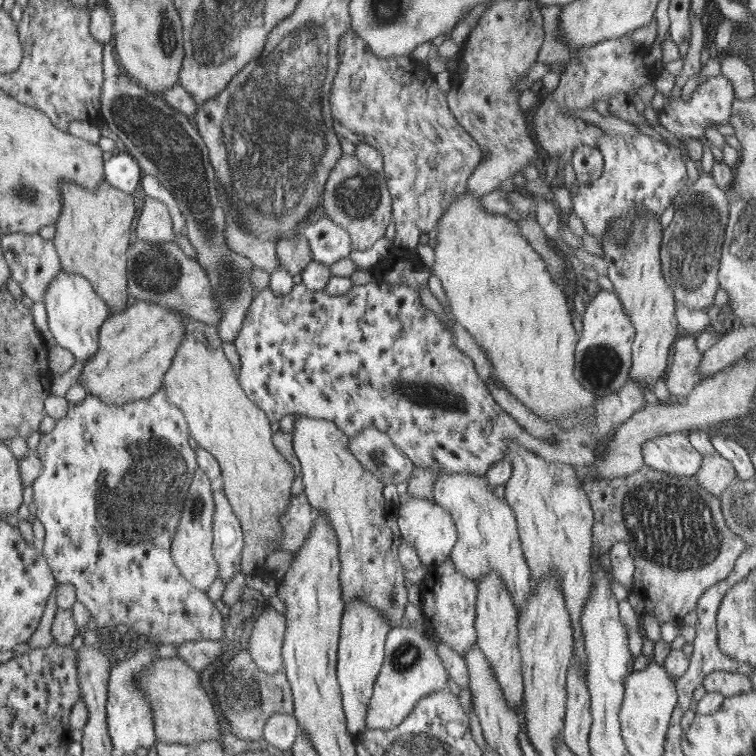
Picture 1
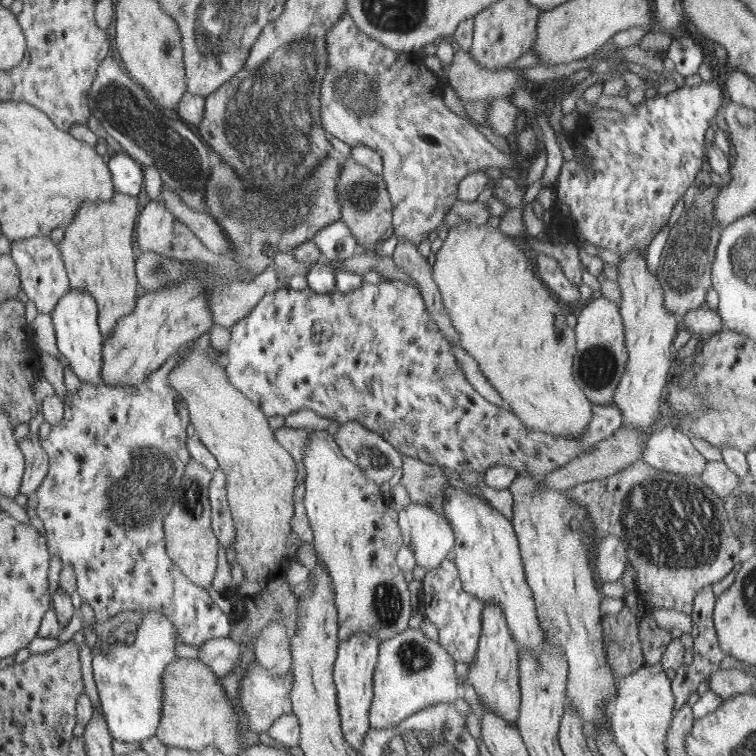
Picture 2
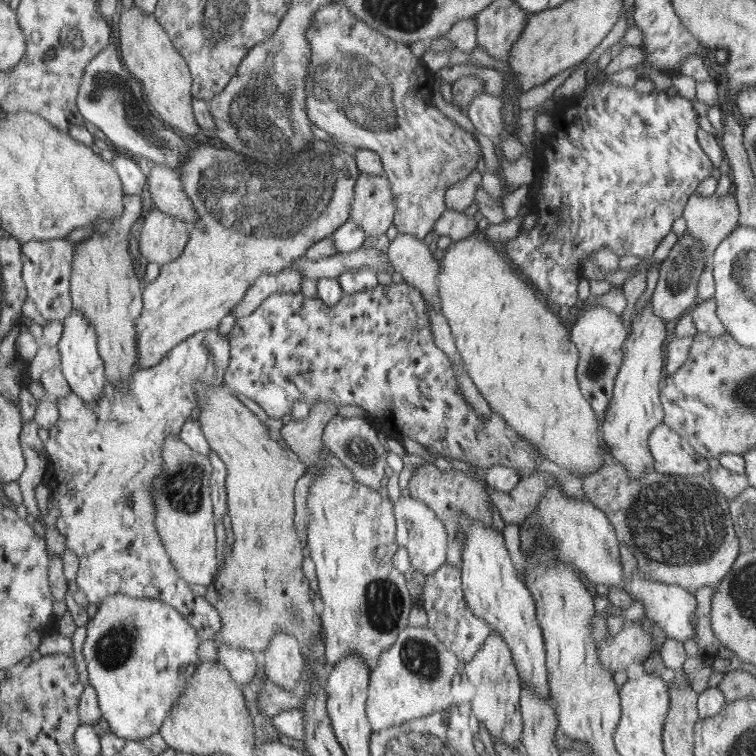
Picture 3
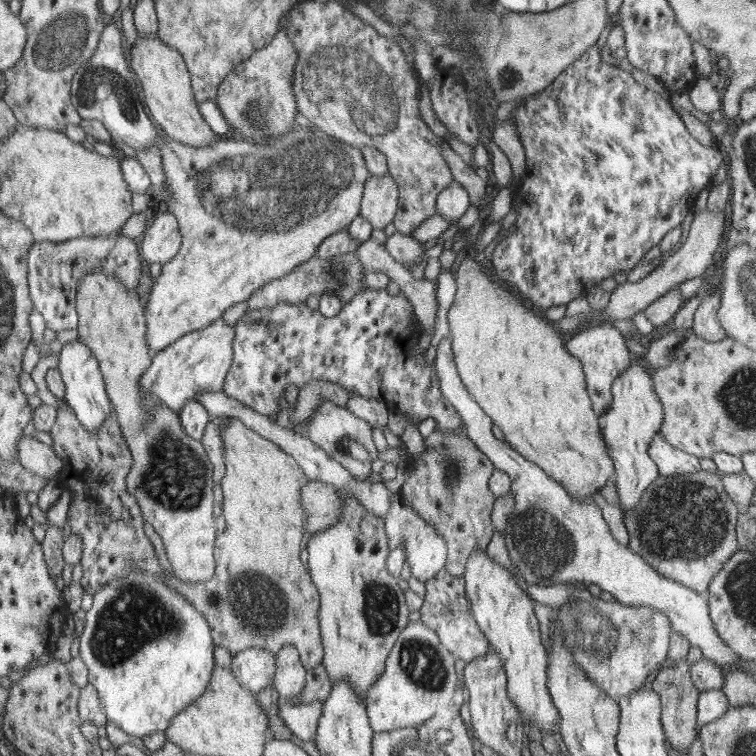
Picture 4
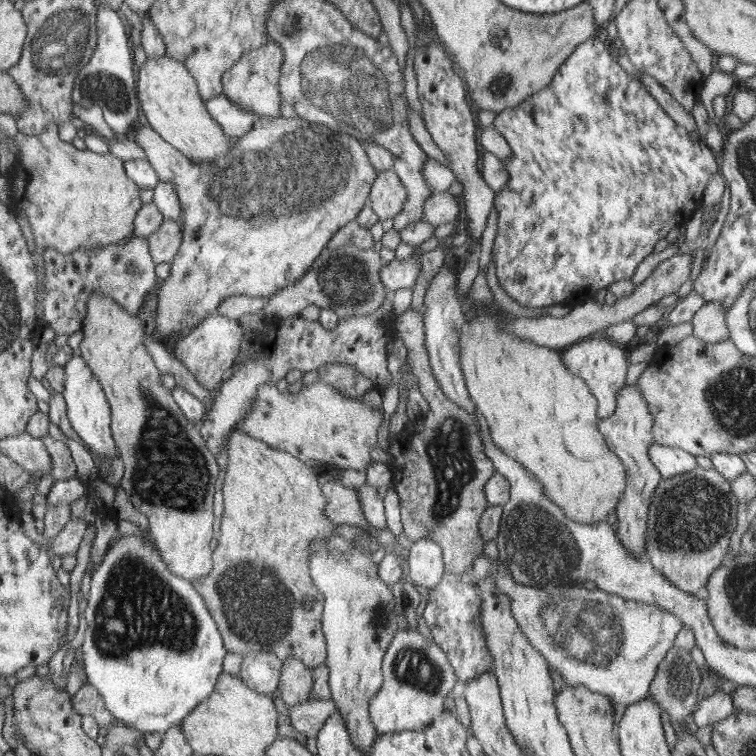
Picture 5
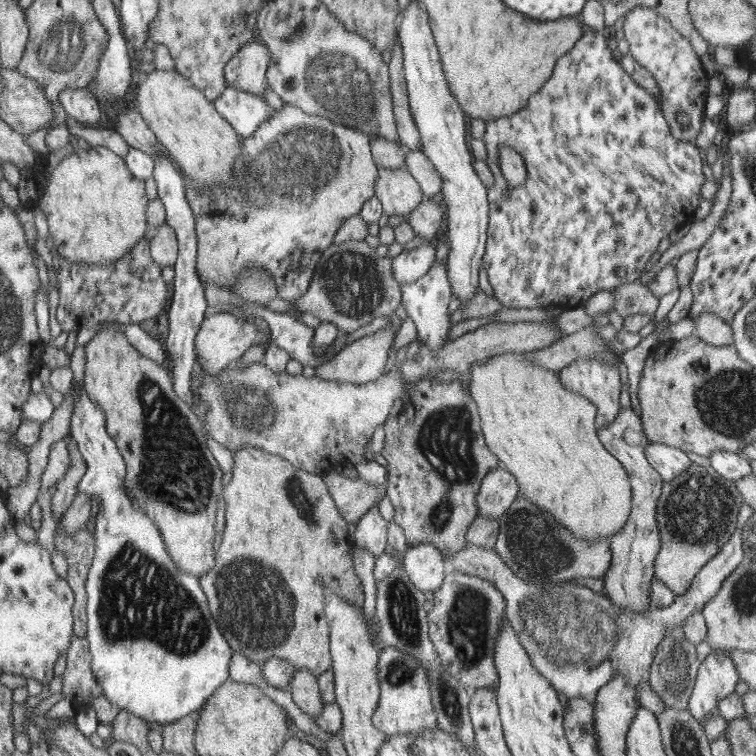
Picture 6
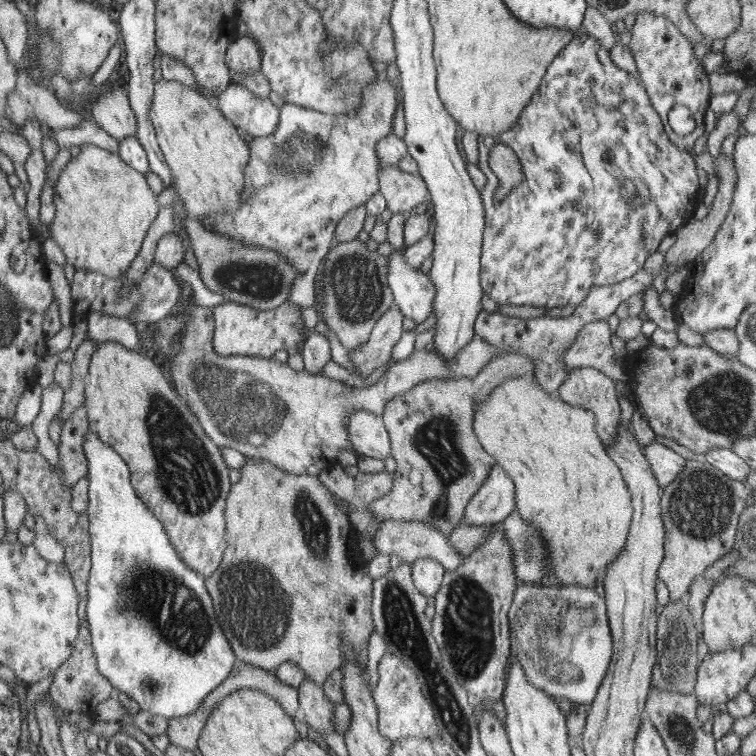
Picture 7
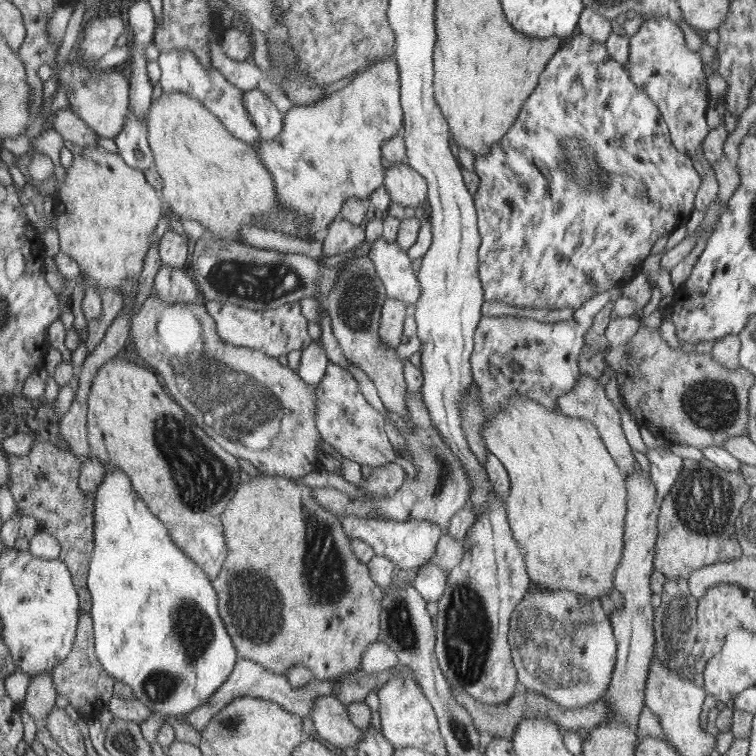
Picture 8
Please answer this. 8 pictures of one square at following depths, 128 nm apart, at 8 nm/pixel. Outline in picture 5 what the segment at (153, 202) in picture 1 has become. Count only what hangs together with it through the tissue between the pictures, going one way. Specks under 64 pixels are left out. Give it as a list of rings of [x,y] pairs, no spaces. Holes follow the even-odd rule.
[[[163,219],[159,226],[145,237],[147,241],[148,253],[154,264],[160,262],[170,263],[179,250],[181,234],[176,221]]]

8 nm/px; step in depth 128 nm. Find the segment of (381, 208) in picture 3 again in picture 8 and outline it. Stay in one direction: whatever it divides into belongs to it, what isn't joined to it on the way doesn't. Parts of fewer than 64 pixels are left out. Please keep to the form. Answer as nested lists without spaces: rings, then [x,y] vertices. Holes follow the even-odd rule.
[[[405,162],[389,164],[384,169],[384,189],[391,202],[419,209],[427,197],[427,182]]]

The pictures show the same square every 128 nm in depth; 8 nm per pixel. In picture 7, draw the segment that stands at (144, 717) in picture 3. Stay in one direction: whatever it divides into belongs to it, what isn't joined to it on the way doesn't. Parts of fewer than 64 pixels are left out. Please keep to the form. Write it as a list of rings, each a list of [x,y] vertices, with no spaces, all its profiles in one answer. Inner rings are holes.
[[[87,430],[82,444],[82,451],[86,458],[88,505],[85,512],[88,518],[88,533],[90,536],[90,569],[86,582],[85,618],[88,631],[92,633],[92,647],[93,652],[96,653],[97,668],[104,675],[104,678],[108,680],[108,683],[113,685],[113,688],[117,688],[118,692],[126,694],[138,704],[138,708],[145,710],[145,712],[157,717],[163,716],[166,719],[194,713],[203,700],[228,678],[228,675],[232,672],[232,667],[235,666],[237,661],[232,645],[220,628],[215,610],[211,608],[211,600],[207,596],[208,591],[204,584],[204,577],[181,561],[160,520],[153,516],[152,511],[144,504],[144,501],[136,495],[136,491],[132,487],[130,468],[127,462],[116,452],[116,449],[112,449],[94,432]]]

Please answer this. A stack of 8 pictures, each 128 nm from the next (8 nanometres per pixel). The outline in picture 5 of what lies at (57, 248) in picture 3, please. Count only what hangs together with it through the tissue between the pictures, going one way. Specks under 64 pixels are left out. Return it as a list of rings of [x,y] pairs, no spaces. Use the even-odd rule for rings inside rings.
[[[129,236],[125,242],[88,249],[79,247],[68,253],[45,248],[41,258],[45,292],[37,292],[37,301],[43,311],[44,326],[49,327],[53,335],[69,336],[81,330],[87,298],[91,294],[103,294],[119,304],[125,312],[137,317],[144,296],[157,281],[153,270],[155,264],[148,253],[145,237]]]

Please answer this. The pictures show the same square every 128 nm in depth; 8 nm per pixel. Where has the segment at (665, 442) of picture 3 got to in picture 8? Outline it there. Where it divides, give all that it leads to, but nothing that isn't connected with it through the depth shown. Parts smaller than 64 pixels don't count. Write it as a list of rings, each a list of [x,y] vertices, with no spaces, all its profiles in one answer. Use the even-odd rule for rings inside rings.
[[[647,448],[646,459],[648,460],[648,470],[651,482],[655,487],[655,502],[659,506],[663,497],[673,486],[675,479],[679,476],[682,459],[664,448]]]

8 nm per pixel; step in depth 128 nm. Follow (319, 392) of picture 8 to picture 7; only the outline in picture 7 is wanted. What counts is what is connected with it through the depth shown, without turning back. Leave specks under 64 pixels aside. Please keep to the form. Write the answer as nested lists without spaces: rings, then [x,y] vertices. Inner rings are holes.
[[[363,409],[351,411],[345,417],[351,450],[357,456],[384,459],[391,454],[391,442],[383,418]]]

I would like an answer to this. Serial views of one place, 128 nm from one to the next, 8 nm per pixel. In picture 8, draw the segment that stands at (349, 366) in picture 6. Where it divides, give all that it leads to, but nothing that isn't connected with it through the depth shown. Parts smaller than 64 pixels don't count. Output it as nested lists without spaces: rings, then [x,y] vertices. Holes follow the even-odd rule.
[[[388,298],[384,300],[380,309],[379,333],[385,347],[395,349],[400,344],[402,324],[408,312],[405,302]]]

